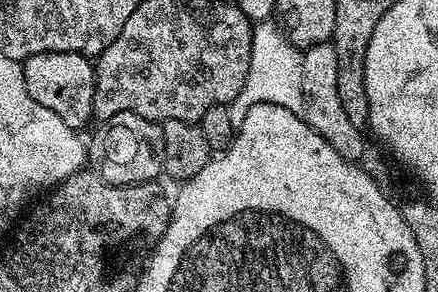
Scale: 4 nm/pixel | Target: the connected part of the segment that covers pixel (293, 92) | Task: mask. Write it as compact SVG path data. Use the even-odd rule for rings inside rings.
M260 21L255 24L250 49L250 69L240 92L230 104L232 121L239 125L246 113L259 103L277 103L286 109L300 113L304 110L304 90L302 89L301 48L294 46L288 36L275 22Z

